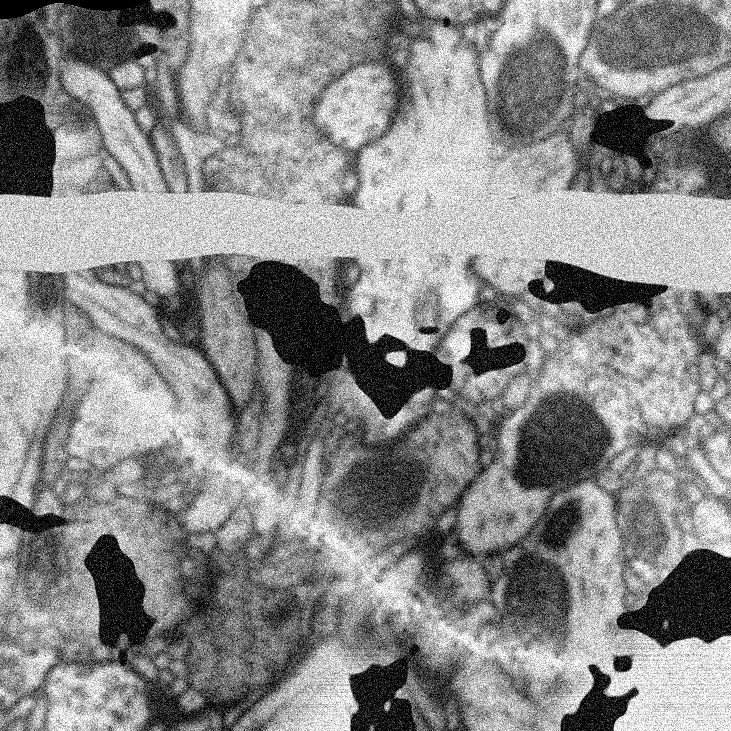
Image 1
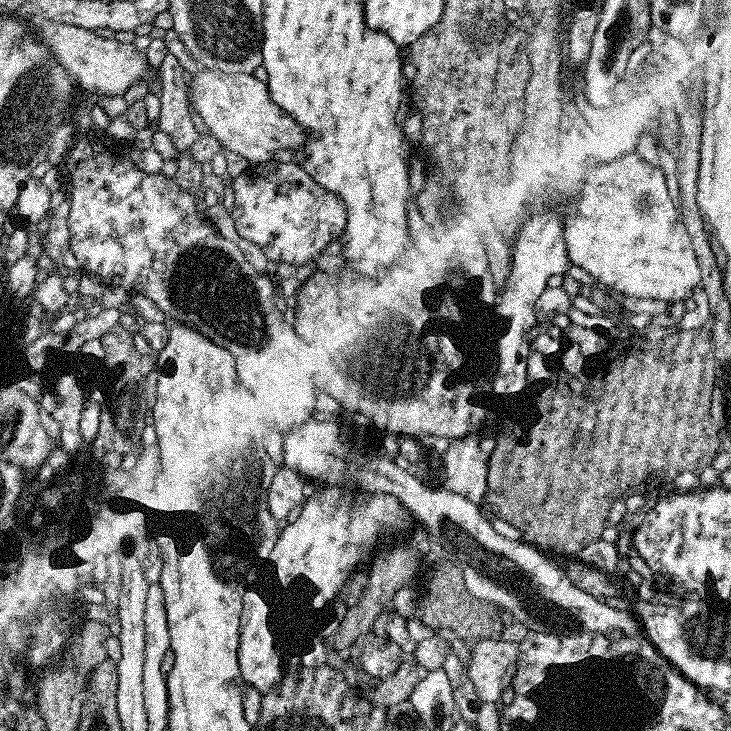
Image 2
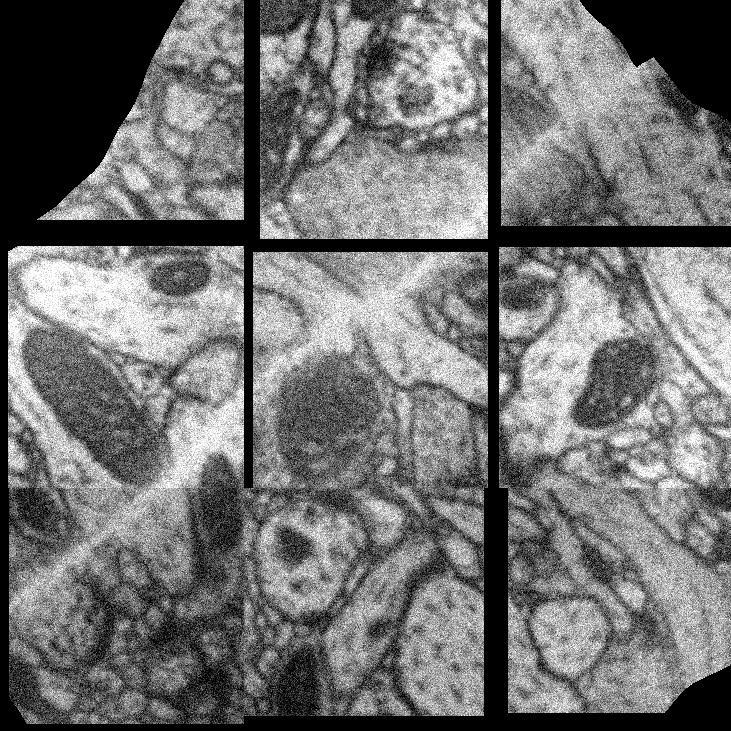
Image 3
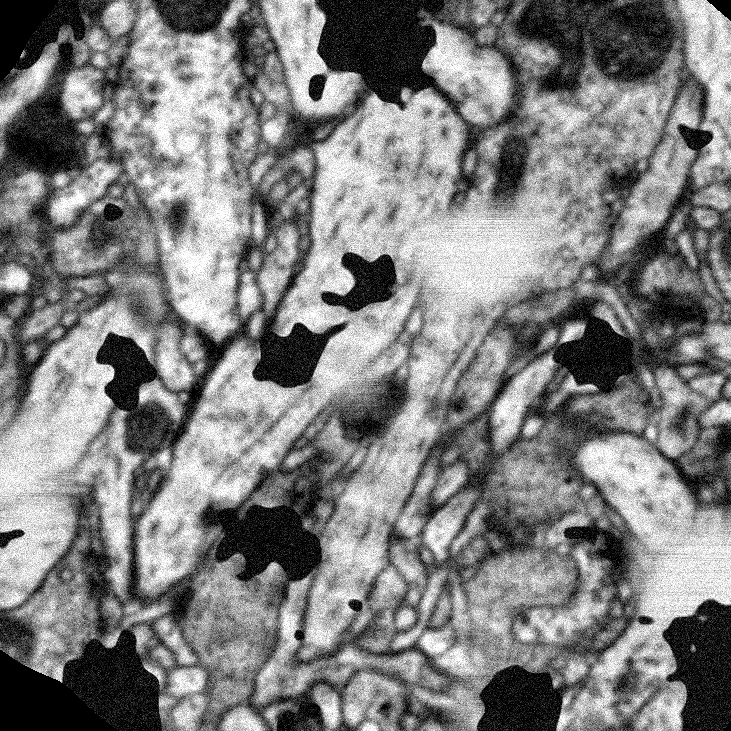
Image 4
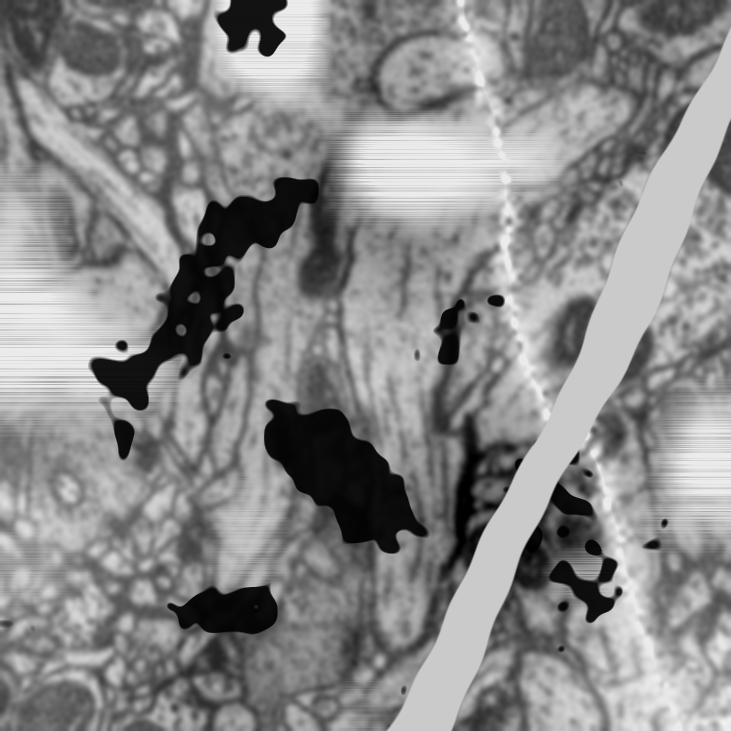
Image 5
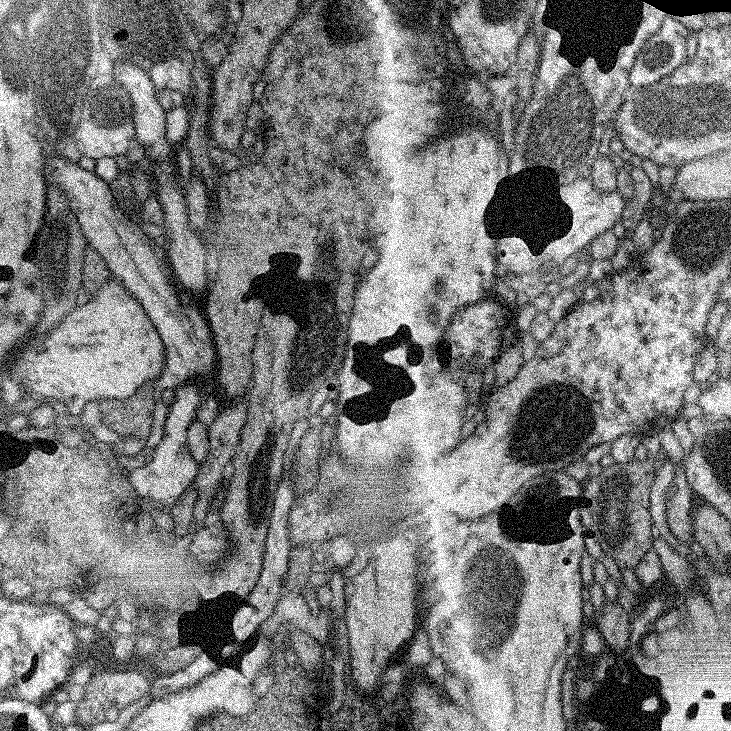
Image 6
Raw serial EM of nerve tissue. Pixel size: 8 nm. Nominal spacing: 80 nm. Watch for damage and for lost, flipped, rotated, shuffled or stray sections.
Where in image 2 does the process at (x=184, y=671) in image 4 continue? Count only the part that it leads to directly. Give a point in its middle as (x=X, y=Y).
(x=433, y=701)

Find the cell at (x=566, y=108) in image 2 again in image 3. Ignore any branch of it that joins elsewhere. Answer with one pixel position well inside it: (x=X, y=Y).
(x=669, y=505)

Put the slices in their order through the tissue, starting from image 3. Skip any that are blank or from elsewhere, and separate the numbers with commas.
3, 2, 1, 6, 5, 4

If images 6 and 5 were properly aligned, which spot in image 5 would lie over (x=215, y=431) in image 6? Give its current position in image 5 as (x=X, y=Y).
(x=231, y=370)

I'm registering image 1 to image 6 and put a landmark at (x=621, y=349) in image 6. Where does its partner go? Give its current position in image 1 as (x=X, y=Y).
(x=626, y=364)

